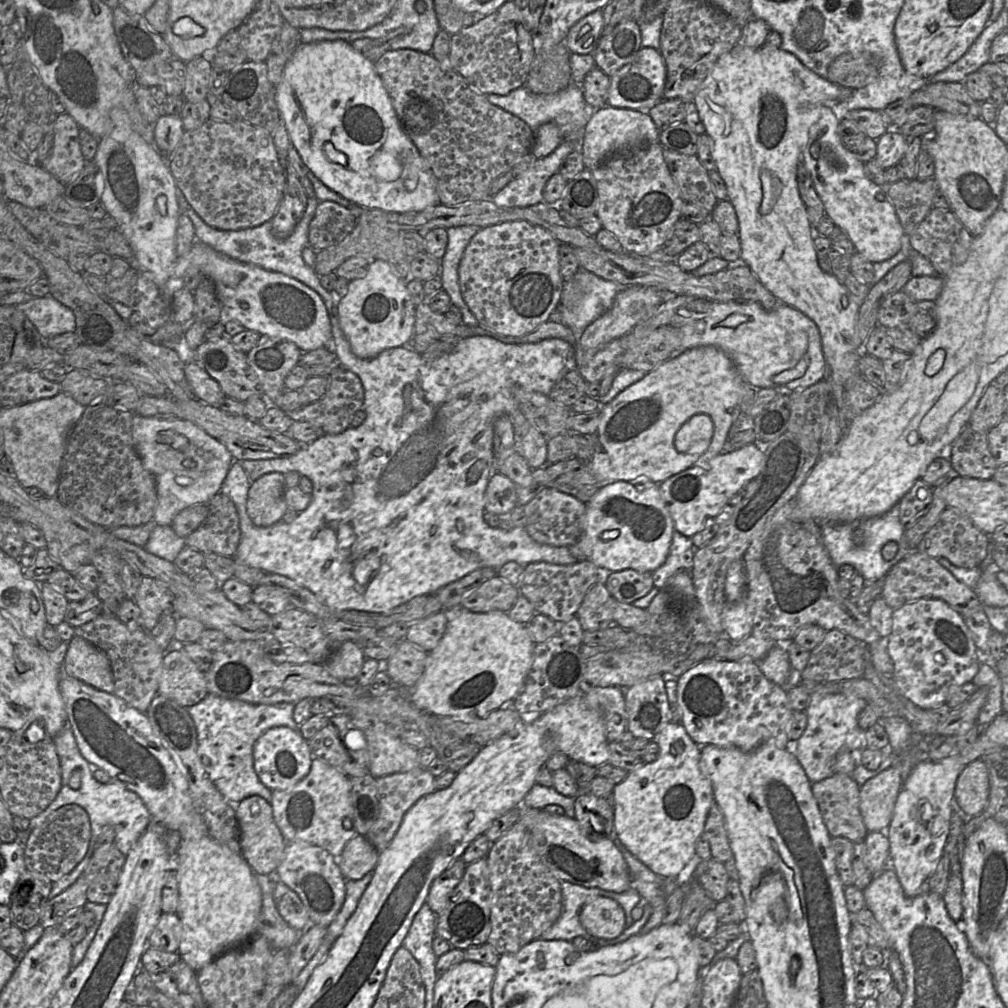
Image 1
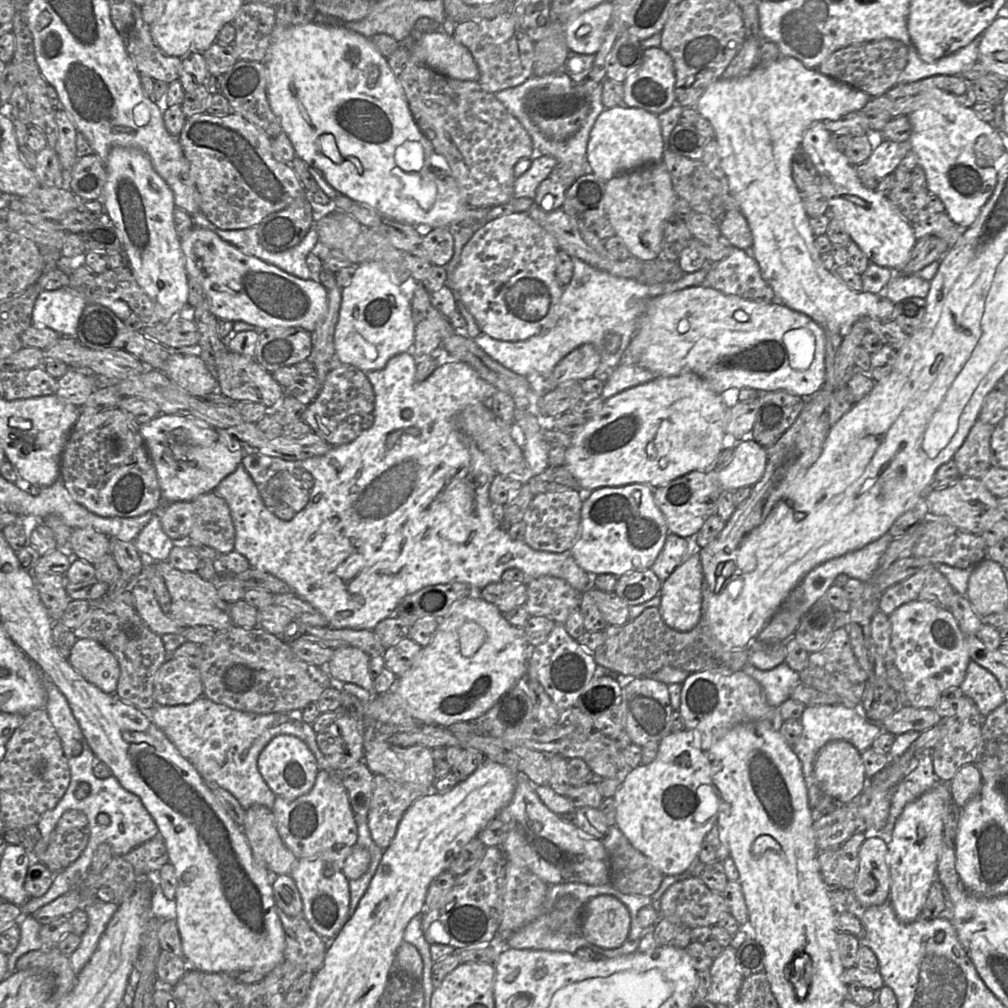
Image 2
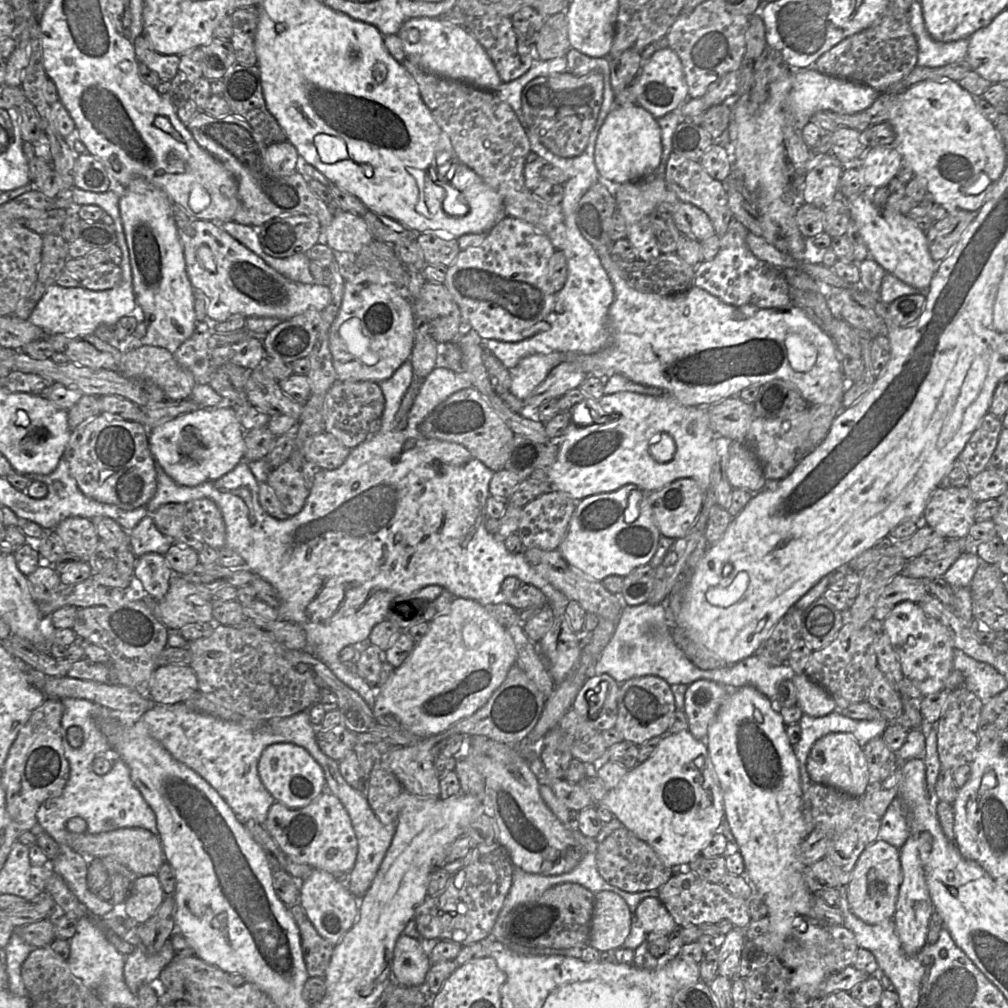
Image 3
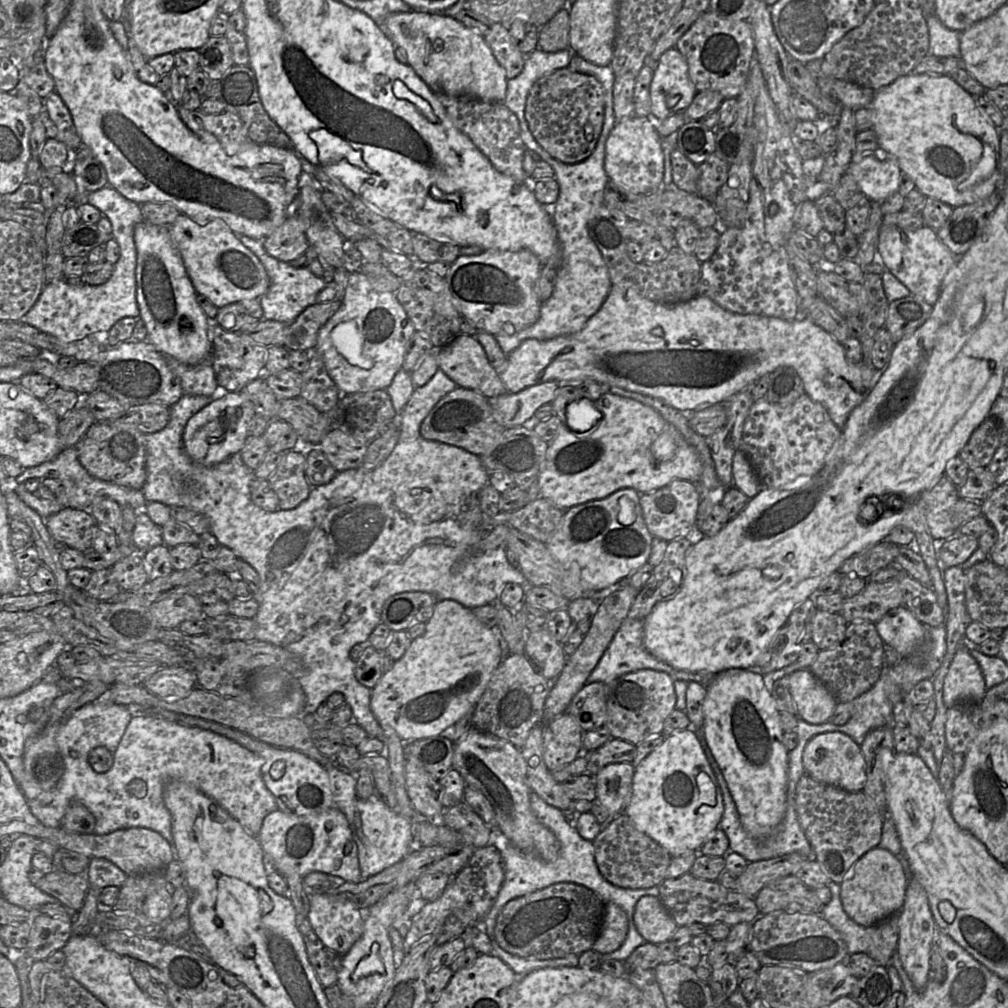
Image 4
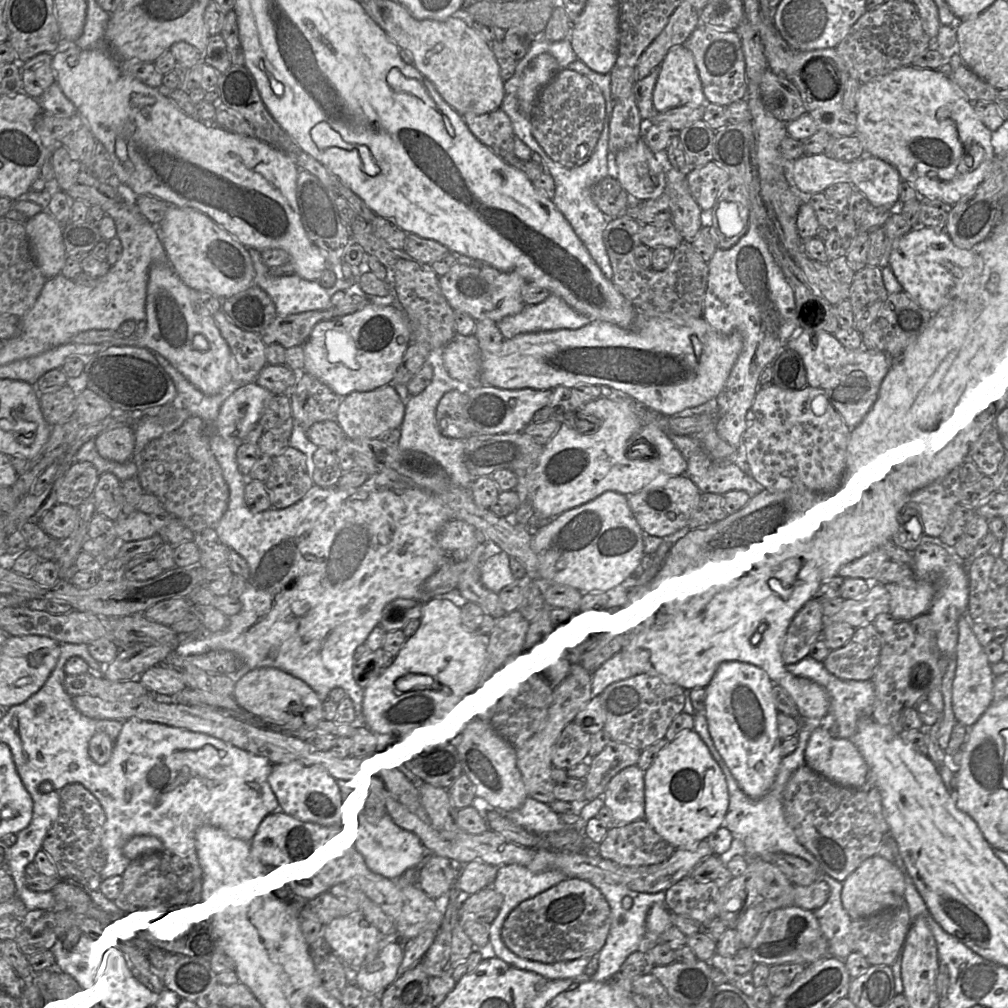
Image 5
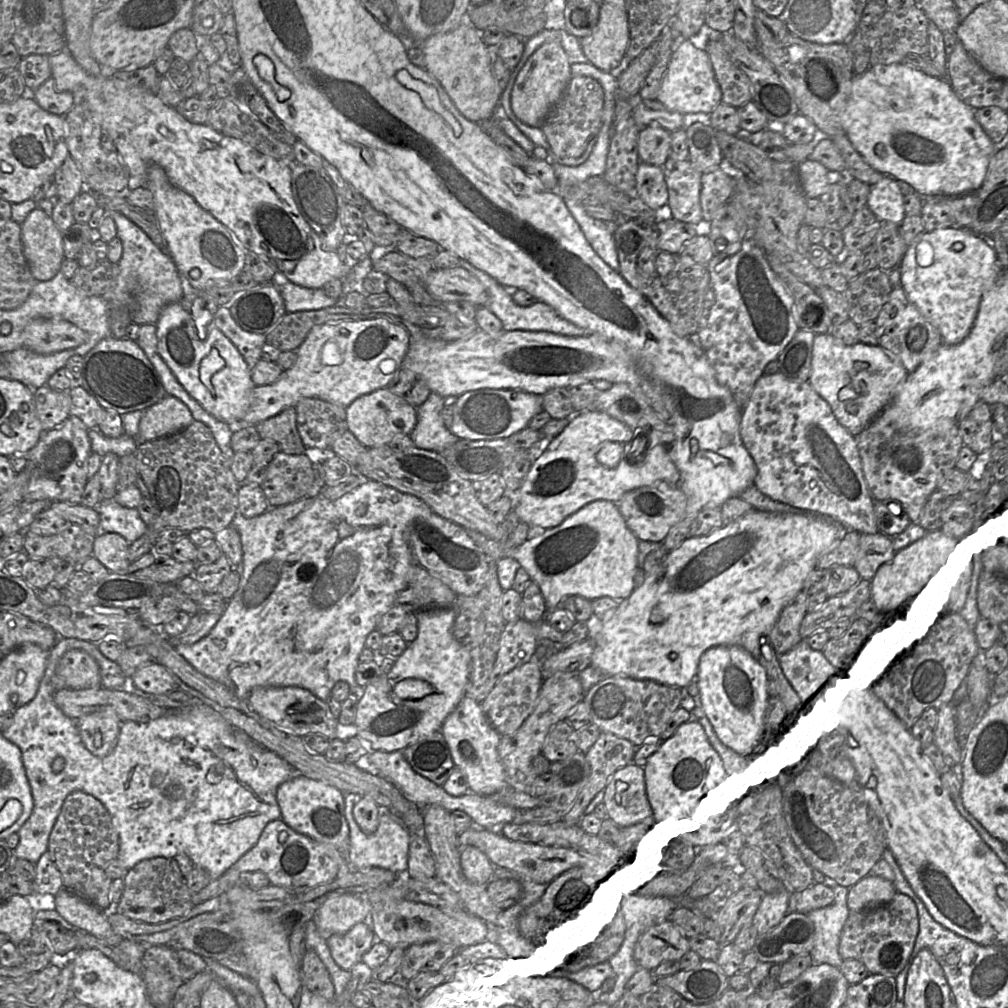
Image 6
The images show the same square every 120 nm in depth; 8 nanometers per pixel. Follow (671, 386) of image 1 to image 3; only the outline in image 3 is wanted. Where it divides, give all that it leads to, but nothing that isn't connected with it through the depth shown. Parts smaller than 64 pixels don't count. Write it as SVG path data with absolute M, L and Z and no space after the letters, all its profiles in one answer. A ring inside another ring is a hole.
M617 392L595 399L595 411L591 411L594 423L579 426L571 422L559 442L555 462L547 469L548 481L552 489L567 493L574 500L603 492L612 492L627 484L635 484L652 492L680 479L696 480L705 492L710 485L711 472L715 460L715 433L710 426L708 409L684 406L669 394L660 396L634 392ZM659 433L670 434L676 444L673 458L666 463L656 461L650 454L650 439Z

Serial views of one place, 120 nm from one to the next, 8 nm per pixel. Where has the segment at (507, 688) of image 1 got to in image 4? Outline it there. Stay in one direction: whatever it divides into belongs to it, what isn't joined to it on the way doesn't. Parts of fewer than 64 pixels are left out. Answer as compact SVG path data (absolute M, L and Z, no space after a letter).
M451 599L438 600L430 619L426 622L426 631L420 637L411 641L404 655L394 662L393 667L381 678L371 691L370 708L380 726L390 726L404 742L435 737L451 725L455 725L468 711L474 709L484 694L487 685L497 667L505 658L505 653L493 631L482 624L469 609Z

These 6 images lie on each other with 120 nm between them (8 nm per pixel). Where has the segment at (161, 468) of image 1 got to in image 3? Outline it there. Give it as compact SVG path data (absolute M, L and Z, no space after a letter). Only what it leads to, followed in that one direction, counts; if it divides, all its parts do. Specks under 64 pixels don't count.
M227 404L182 414L149 430L149 447L157 465L177 484L197 486L217 480L245 459L243 429Z

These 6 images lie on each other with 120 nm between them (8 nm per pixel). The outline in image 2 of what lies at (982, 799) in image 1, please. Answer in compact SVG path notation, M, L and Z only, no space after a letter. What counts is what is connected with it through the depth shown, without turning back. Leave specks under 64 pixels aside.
M974 763L962 766L949 782L949 790L959 808L974 798L982 786L981 773Z

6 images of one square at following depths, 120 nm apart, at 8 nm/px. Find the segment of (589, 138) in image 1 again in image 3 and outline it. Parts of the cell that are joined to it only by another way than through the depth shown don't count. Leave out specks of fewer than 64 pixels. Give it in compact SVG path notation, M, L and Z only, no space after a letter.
M639 105L614 107L606 117L596 140L594 161L600 180L623 184L655 174L662 155L661 131L657 119Z

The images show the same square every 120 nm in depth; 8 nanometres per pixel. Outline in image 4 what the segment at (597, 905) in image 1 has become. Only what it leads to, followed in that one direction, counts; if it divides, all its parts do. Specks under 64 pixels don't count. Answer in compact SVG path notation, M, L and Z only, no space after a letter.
M606 902L593 949L599 954L611 953L623 944L627 932L628 918L626 912L614 902Z

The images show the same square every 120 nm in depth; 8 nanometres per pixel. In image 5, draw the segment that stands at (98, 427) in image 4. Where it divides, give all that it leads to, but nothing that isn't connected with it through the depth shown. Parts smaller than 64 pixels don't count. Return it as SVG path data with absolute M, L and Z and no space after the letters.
M121 426L106 430L95 438L98 453L104 459L124 463L132 459L135 447L133 427Z

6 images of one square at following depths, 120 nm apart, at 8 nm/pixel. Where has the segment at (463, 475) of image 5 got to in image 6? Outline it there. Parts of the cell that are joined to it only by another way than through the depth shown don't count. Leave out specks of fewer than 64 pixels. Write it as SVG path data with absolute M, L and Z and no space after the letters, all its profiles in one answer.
M431 392L425 402L416 408L417 423L409 435L415 447L441 453L459 440L443 423L441 412L444 406L445 398L435 392Z

